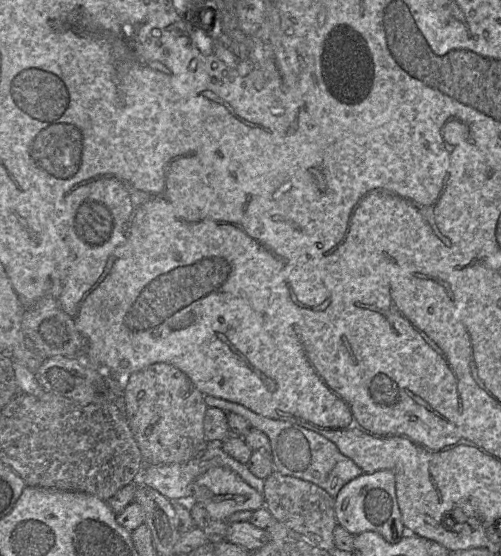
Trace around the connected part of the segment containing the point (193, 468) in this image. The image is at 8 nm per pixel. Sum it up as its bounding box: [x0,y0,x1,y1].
[137,444,264,501]

